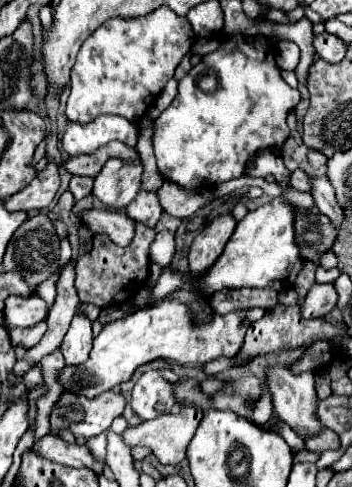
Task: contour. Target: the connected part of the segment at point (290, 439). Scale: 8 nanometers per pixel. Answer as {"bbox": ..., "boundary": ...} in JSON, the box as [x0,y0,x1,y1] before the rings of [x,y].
{"bbox":[278,424,304,450],"boundary":[[[278,424],[278,434],[282,434],[282,438],[286,440],[286,444],[290,446],[290,448],[294,448],[294,450],[302,450],[304,448],[304,438],[300,438],[290,426],[286,426],[286,424]]]}

